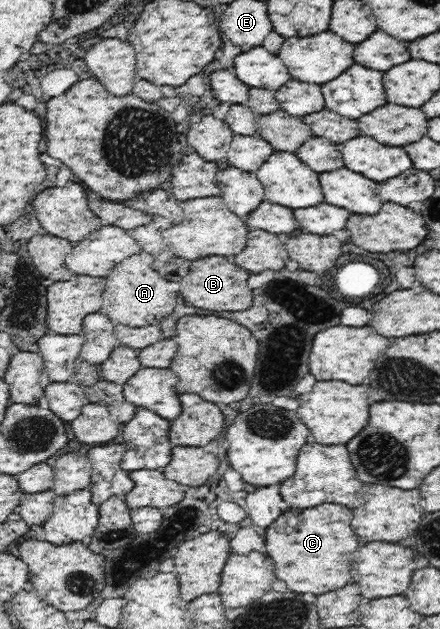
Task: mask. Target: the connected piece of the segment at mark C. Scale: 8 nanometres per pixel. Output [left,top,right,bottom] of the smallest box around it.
[265,504,359,594]

